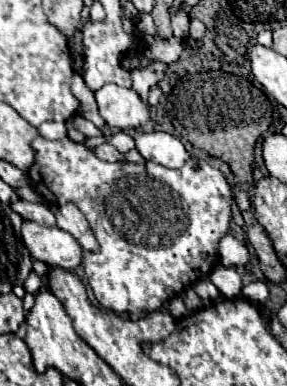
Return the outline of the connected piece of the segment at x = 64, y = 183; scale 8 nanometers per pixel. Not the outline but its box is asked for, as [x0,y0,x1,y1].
[27,136,231,316]

